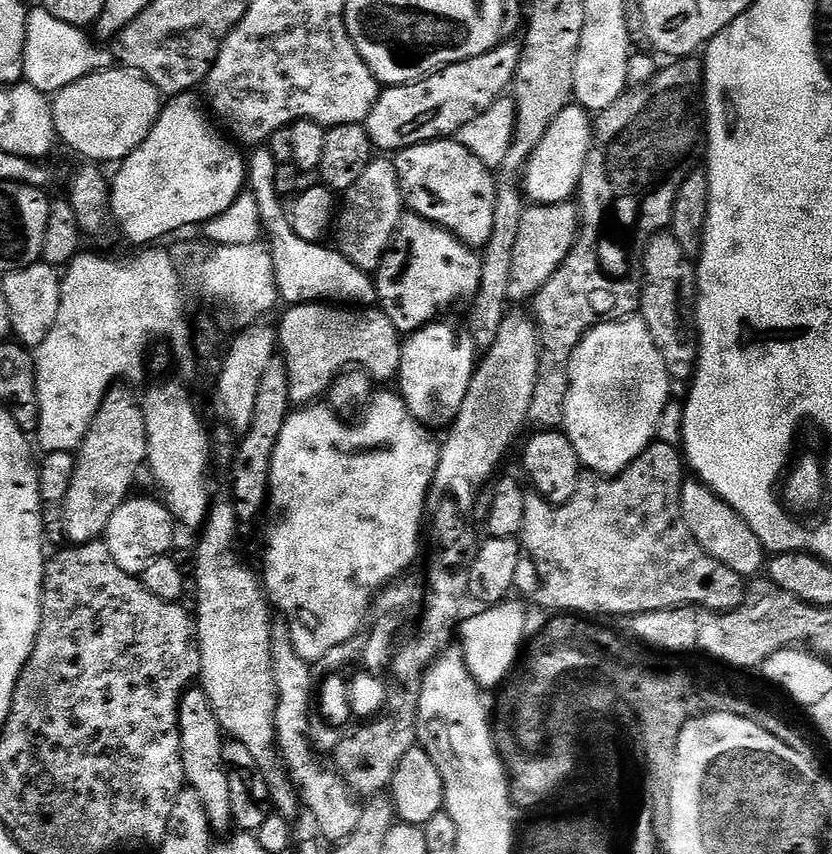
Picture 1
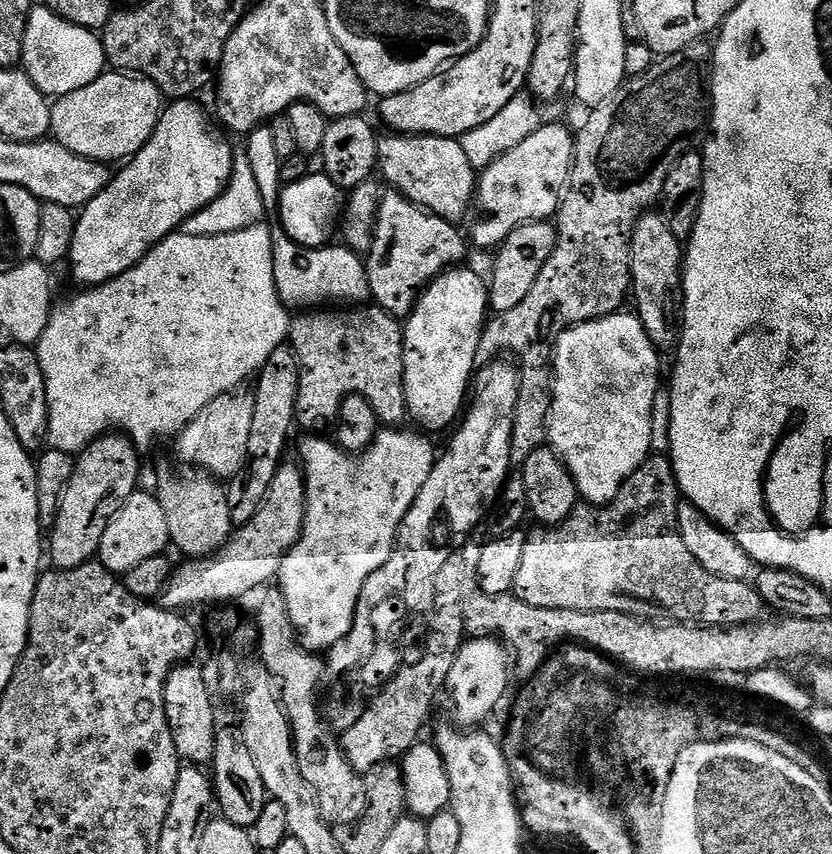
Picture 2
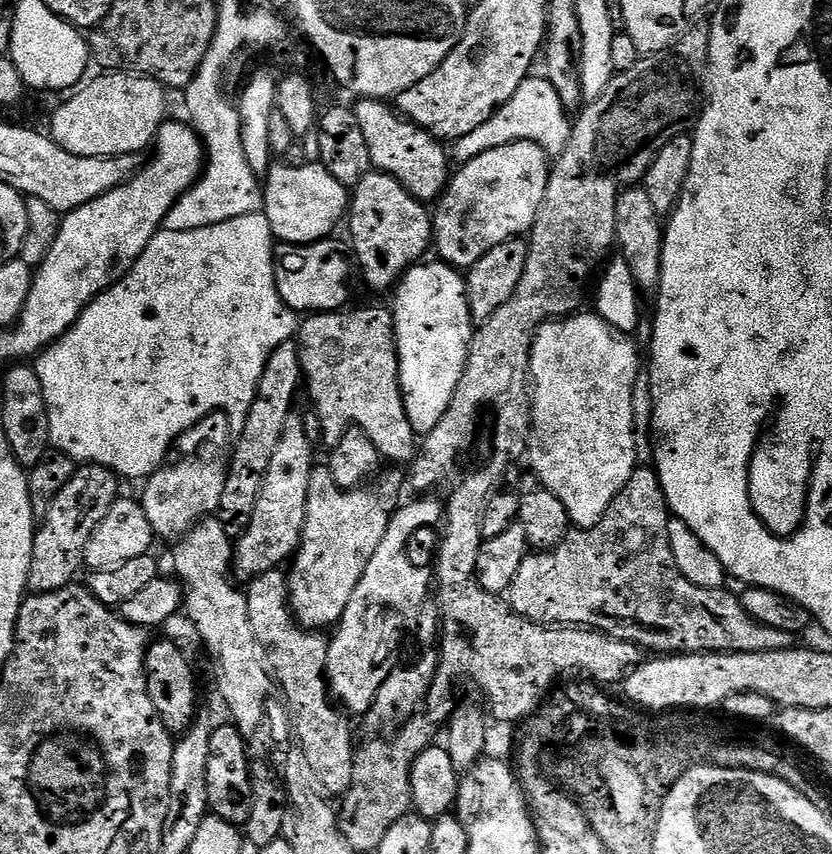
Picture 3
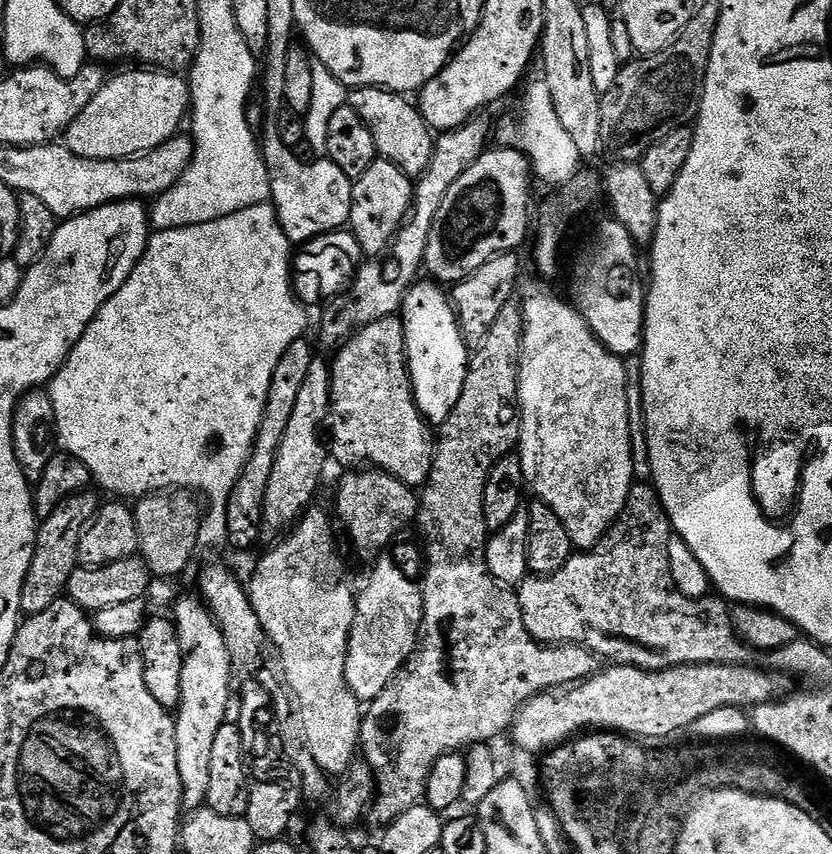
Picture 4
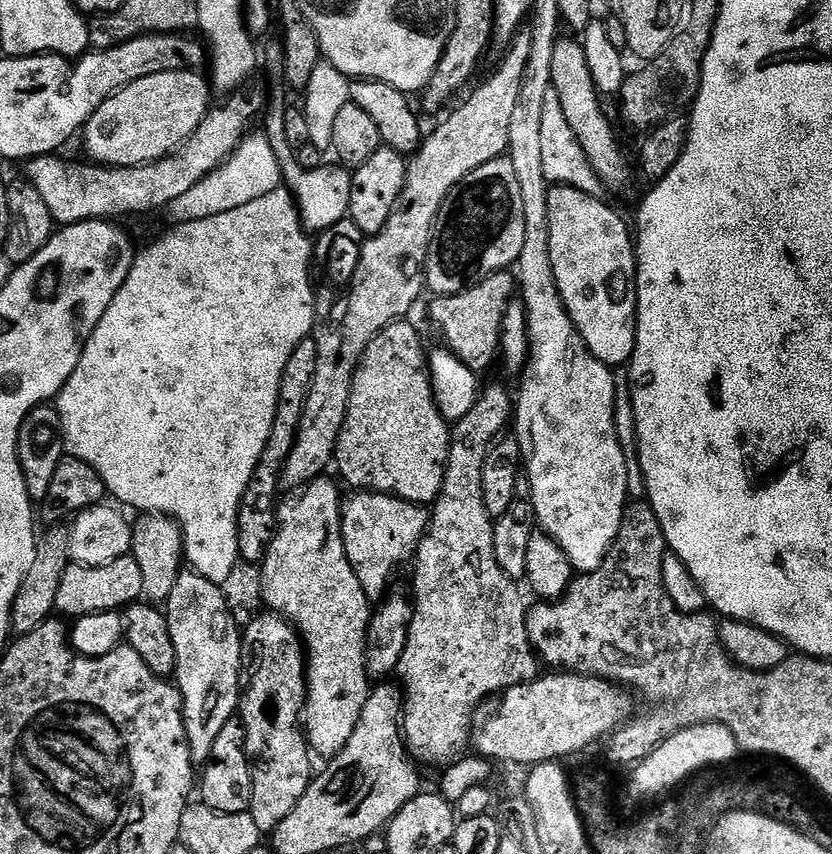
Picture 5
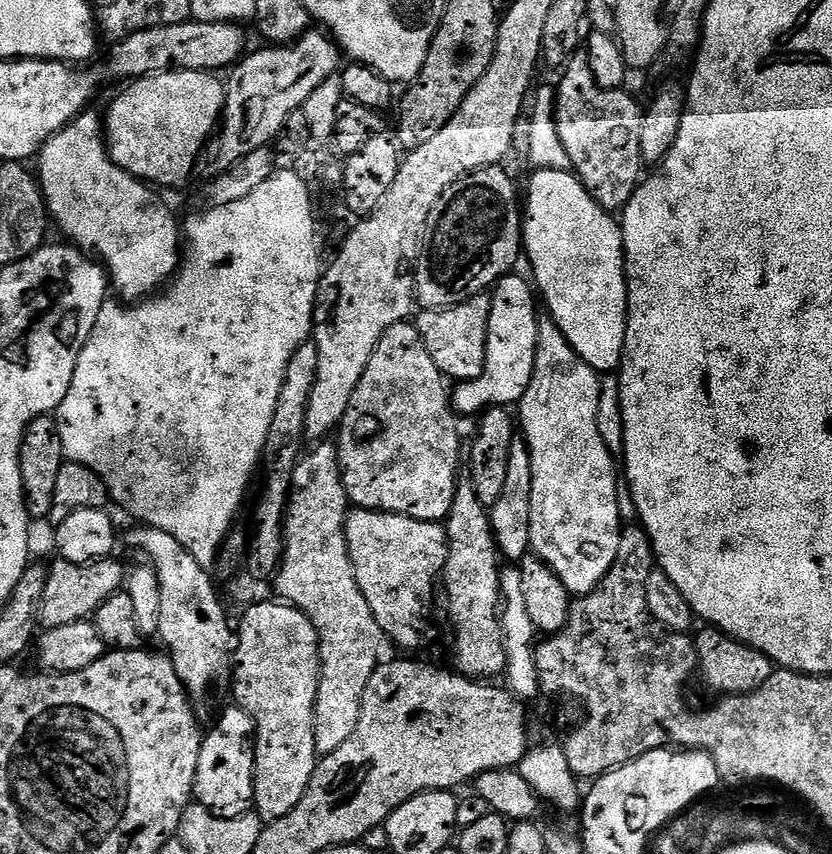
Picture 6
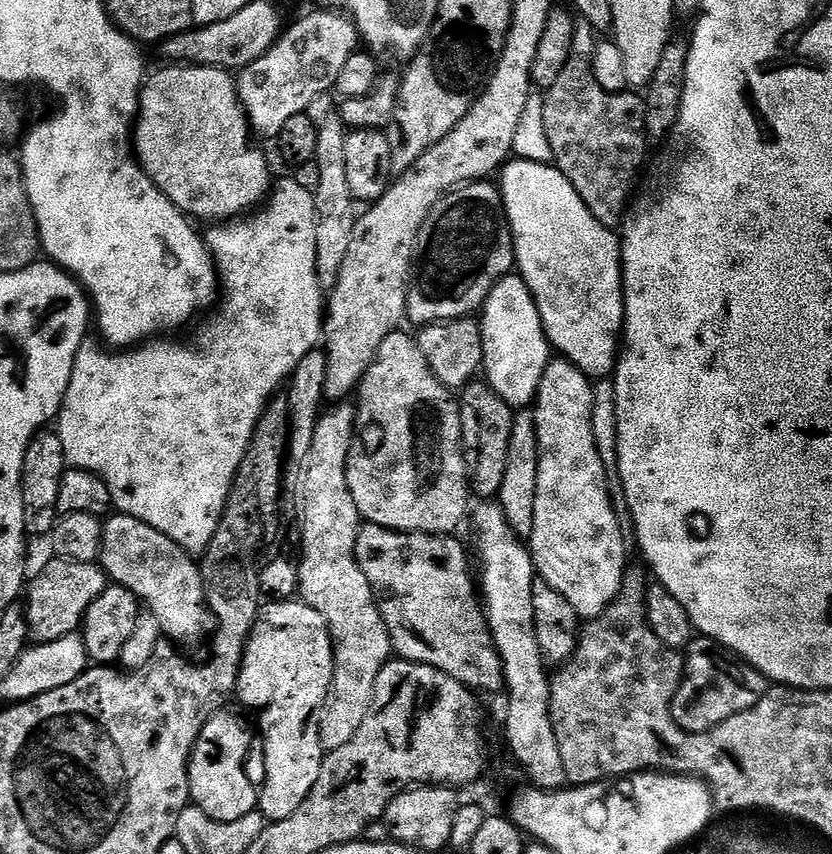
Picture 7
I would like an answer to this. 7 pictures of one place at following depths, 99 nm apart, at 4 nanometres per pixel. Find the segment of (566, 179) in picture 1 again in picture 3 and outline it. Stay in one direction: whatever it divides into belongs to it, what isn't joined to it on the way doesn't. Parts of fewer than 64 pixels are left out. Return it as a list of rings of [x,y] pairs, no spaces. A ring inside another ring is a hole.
[[[525,140],[486,150],[469,164],[457,167],[434,208],[434,248],[440,251],[439,259],[467,270],[490,254],[494,246],[531,233],[546,198],[549,173],[548,153]]]

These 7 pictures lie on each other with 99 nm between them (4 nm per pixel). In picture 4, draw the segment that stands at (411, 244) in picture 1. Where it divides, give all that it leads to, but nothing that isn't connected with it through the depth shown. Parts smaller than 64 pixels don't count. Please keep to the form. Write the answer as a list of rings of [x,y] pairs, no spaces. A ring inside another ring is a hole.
[[[377,158],[352,185],[350,218],[347,227],[355,243],[365,252],[365,257],[380,258],[387,253],[395,235],[400,231],[410,215],[410,205],[414,200],[414,180],[389,160]]]

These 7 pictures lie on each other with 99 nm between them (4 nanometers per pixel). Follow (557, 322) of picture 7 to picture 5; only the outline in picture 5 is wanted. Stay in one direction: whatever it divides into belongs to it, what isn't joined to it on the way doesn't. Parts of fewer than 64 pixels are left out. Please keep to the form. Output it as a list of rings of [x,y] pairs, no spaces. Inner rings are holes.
[[[576,188],[548,189],[548,246],[554,282],[584,348],[614,369],[627,365],[636,341],[636,250],[630,224],[603,199]]]

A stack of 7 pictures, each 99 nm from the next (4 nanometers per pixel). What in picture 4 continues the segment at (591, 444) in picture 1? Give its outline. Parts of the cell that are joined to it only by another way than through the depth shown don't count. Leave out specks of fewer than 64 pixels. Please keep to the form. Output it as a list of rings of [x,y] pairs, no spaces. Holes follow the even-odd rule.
[[[536,292],[522,300],[524,313],[524,337],[520,343],[520,394],[518,397],[518,415],[520,417],[520,443],[518,445],[518,463],[524,483],[539,503],[550,506],[558,518],[562,518],[562,526],[566,526],[566,534],[570,534],[573,545],[577,549],[587,550],[594,547],[608,533],[612,523],[620,516],[626,498],[634,483],[634,462],[632,461],[632,428],[630,426],[630,410],[627,408],[626,366],[621,357],[607,352],[590,330],[588,323],[581,318],[571,303],[559,300],[548,292]]]

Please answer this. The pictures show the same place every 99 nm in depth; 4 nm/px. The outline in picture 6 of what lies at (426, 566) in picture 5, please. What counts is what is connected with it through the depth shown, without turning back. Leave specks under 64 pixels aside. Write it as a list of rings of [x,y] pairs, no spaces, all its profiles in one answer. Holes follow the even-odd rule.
[[[464,478],[456,485],[454,502],[450,506],[450,514],[446,521],[448,533],[448,564],[444,568],[442,588],[448,591],[448,616],[452,619],[452,632],[456,637],[452,640],[452,664],[459,675],[469,678],[496,678],[507,669],[504,653],[504,635],[500,633],[500,617],[502,599],[500,590],[500,572],[502,560],[496,550],[496,539],[492,537],[492,523],[488,521],[489,509],[478,502],[474,494],[471,479]]]

